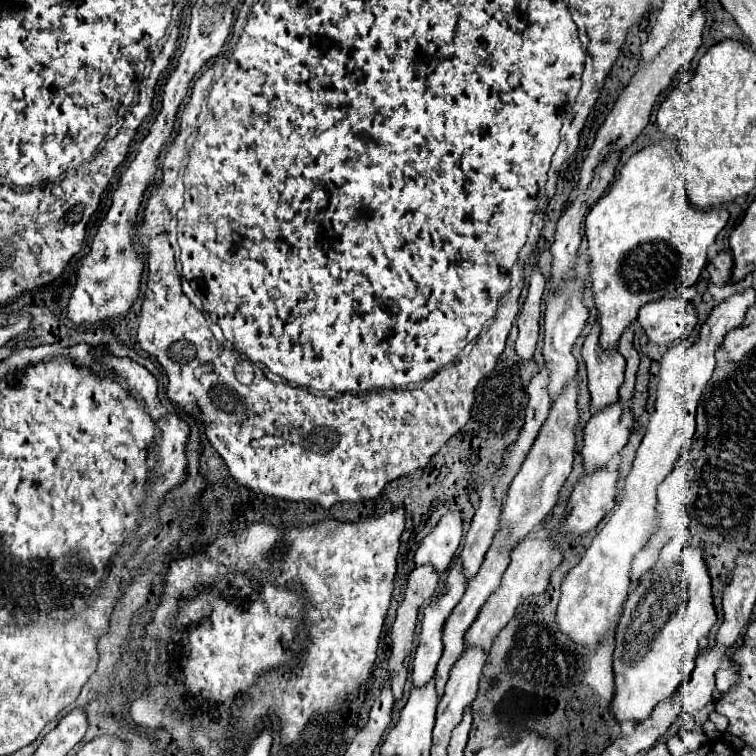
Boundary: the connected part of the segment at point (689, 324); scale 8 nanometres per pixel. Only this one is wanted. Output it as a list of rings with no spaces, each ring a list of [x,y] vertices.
[[[677,297],[659,299],[641,307],[637,321],[645,329],[649,341],[657,345],[669,345],[695,329],[697,311],[691,303],[685,303]]]

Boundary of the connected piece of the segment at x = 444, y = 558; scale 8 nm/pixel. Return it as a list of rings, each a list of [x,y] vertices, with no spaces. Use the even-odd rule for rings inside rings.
[[[449,511],[441,517],[437,527],[421,541],[415,553],[415,565],[431,563],[437,571],[445,571],[457,553],[463,537],[461,511]]]

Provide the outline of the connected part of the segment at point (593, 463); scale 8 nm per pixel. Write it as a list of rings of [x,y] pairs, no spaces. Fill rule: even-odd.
[[[617,401],[605,411],[591,415],[583,427],[583,465],[587,471],[609,465],[627,445],[633,427],[633,411],[629,405]]]

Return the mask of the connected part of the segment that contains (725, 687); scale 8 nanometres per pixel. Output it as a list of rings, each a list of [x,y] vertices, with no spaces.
[[[731,657],[725,661],[725,665],[717,671],[717,691],[725,693],[729,691],[729,687],[737,685],[737,665],[731,663]]]

